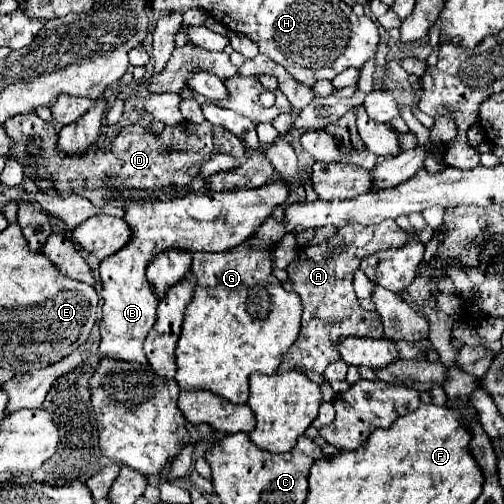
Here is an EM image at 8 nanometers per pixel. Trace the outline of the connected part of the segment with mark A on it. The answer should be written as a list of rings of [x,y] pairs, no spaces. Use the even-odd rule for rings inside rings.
[[[385,220],[377,226],[359,226],[349,224],[337,230],[337,234],[317,246],[305,246],[297,252],[297,258],[287,266],[289,280],[285,282],[287,290],[299,294],[303,302],[303,320],[301,332],[295,344],[287,350],[279,370],[307,368],[317,374],[323,374],[331,362],[339,360],[339,354],[333,350],[333,342],[341,336],[371,336],[381,338],[383,326],[381,316],[363,310],[353,292],[353,274],[359,268],[359,262],[367,254],[375,254],[387,248],[399,248],[407,242],[407,232],[397,226],[395,220]]]

